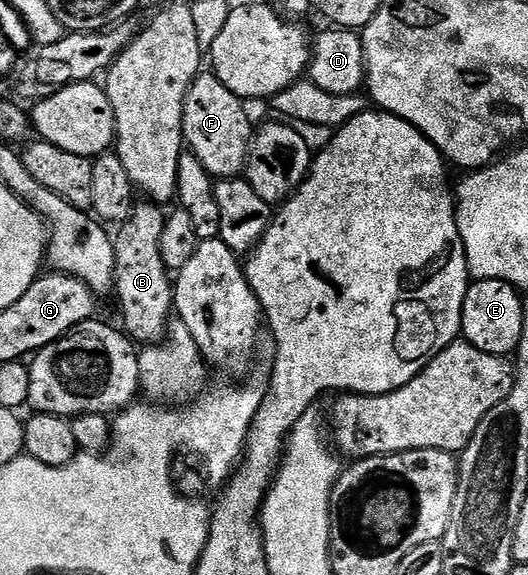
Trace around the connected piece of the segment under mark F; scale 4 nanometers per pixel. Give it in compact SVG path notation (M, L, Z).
M201 73L191 82L183 106L183 137L190 154L205 165L216 180L234 179L244 174L247 148L253 138L253 126L244 100L239 99L213 73Z

